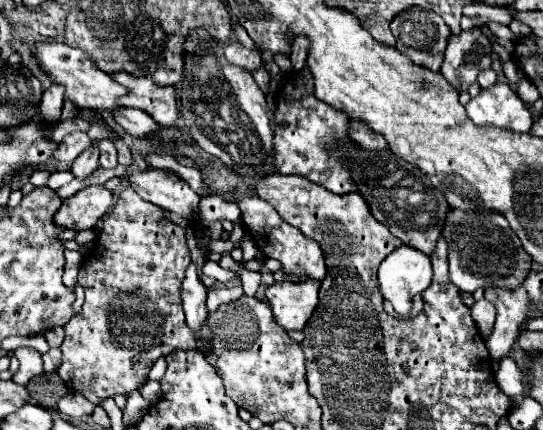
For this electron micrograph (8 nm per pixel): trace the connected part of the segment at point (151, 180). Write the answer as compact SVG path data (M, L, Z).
M146 169L130 175L132 189L150 201L186 221L194 221L200 215L200 195L190 185L168 169Z

